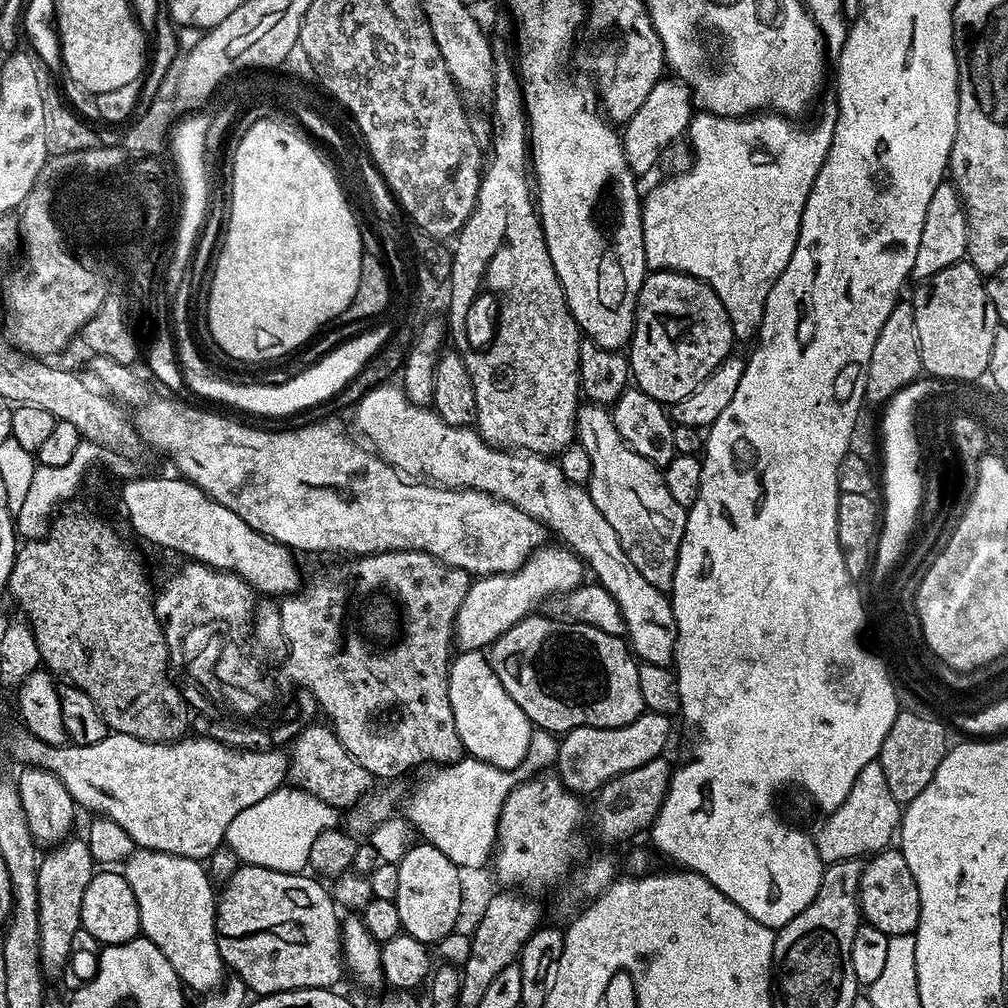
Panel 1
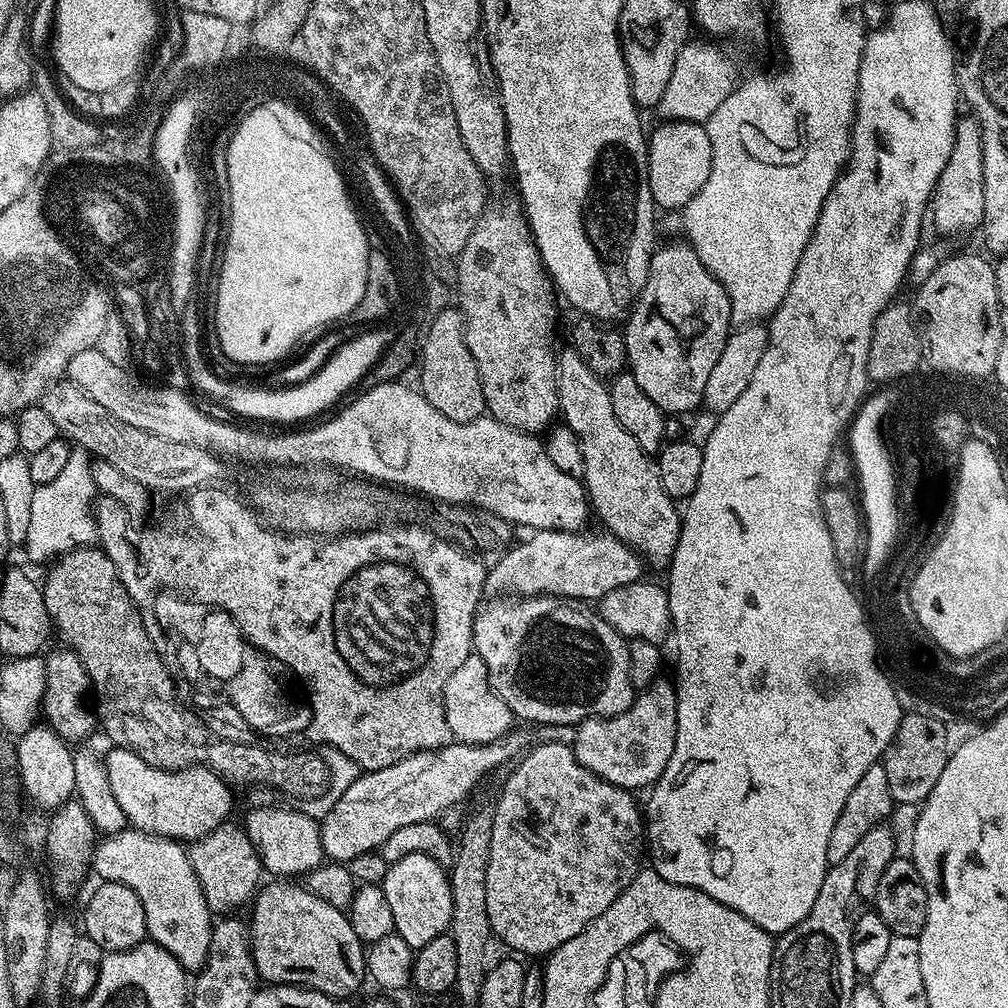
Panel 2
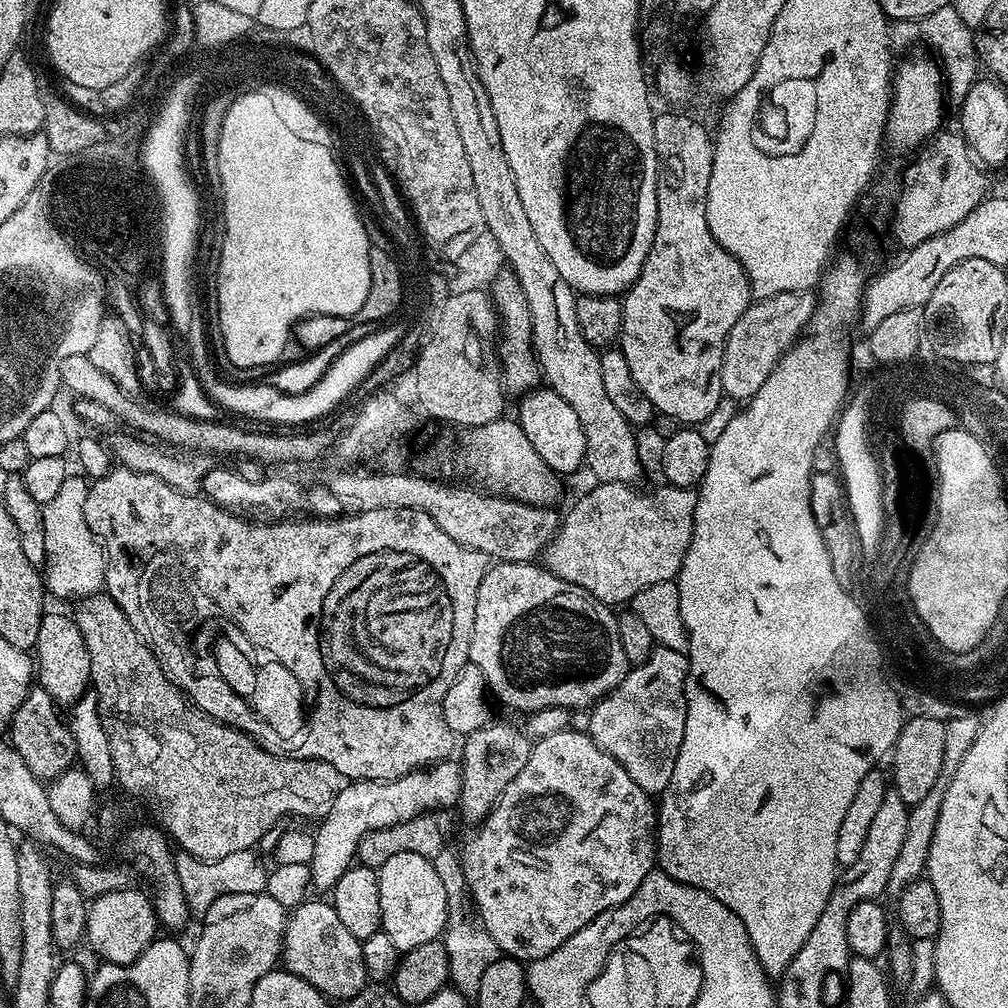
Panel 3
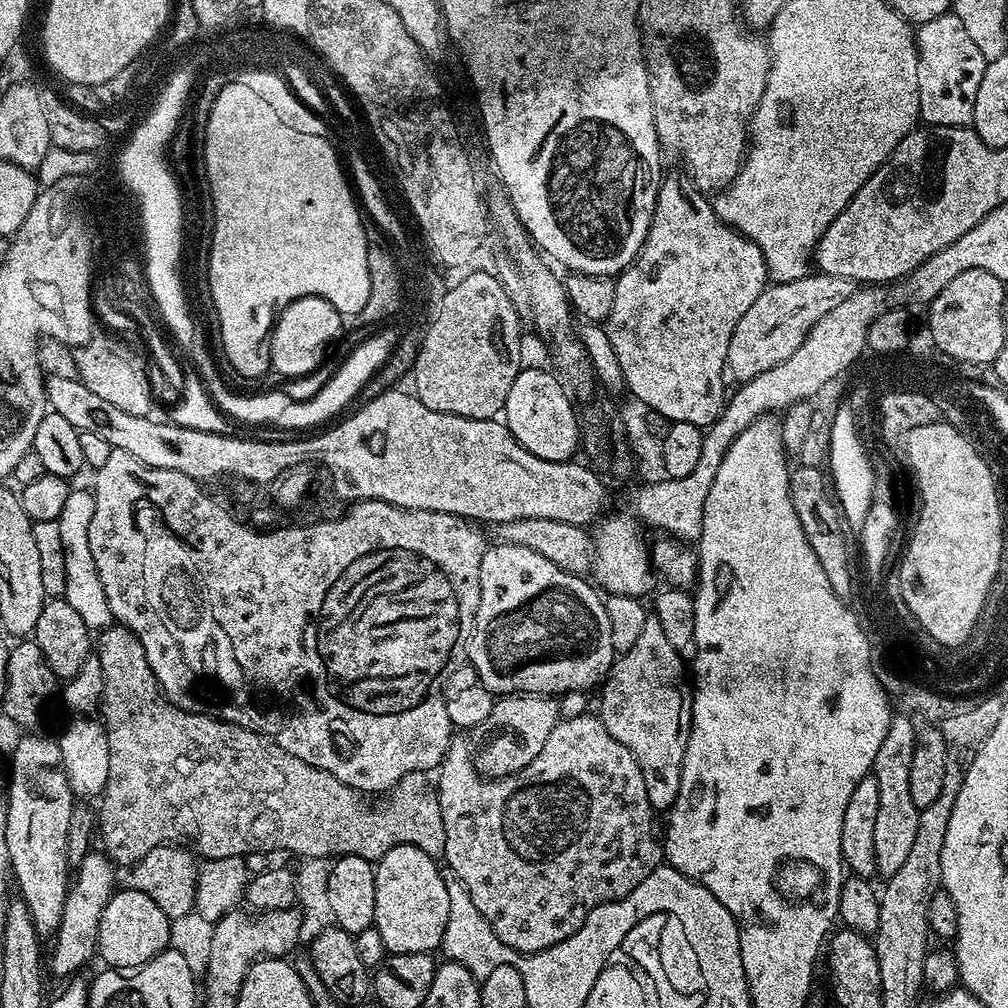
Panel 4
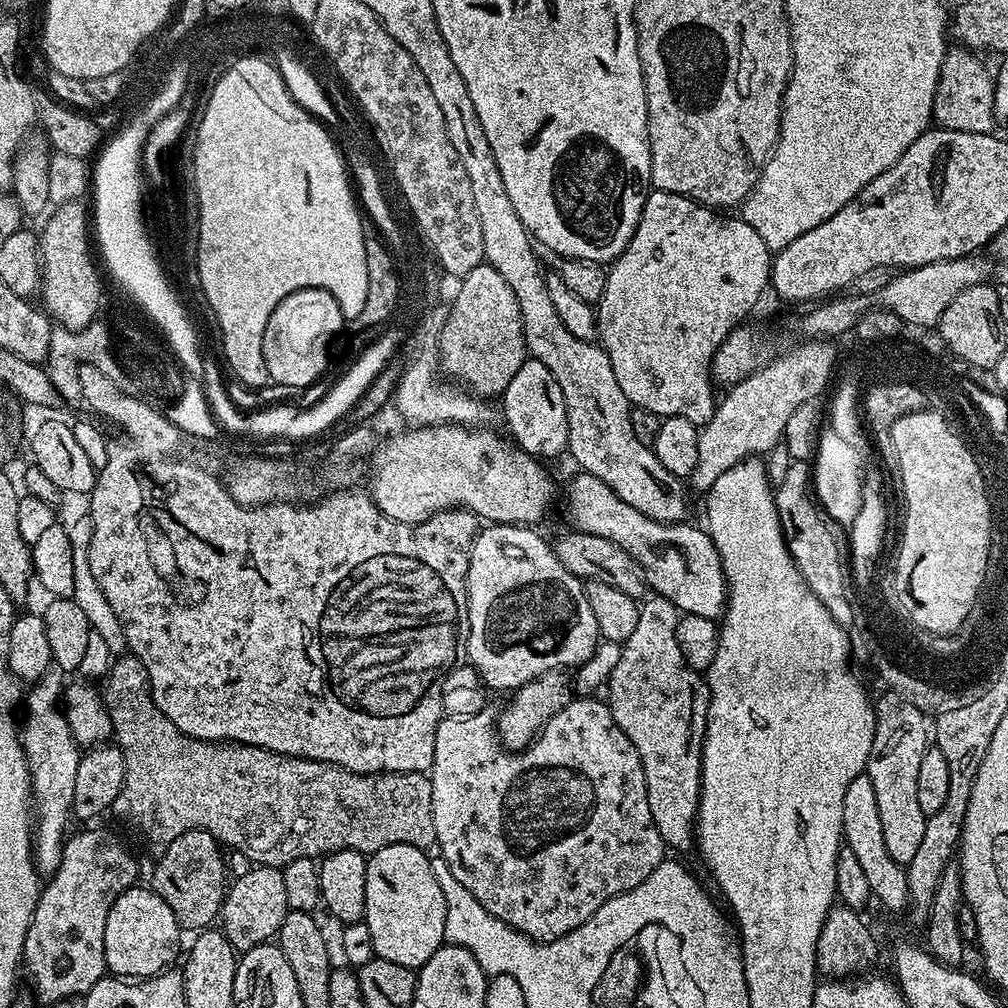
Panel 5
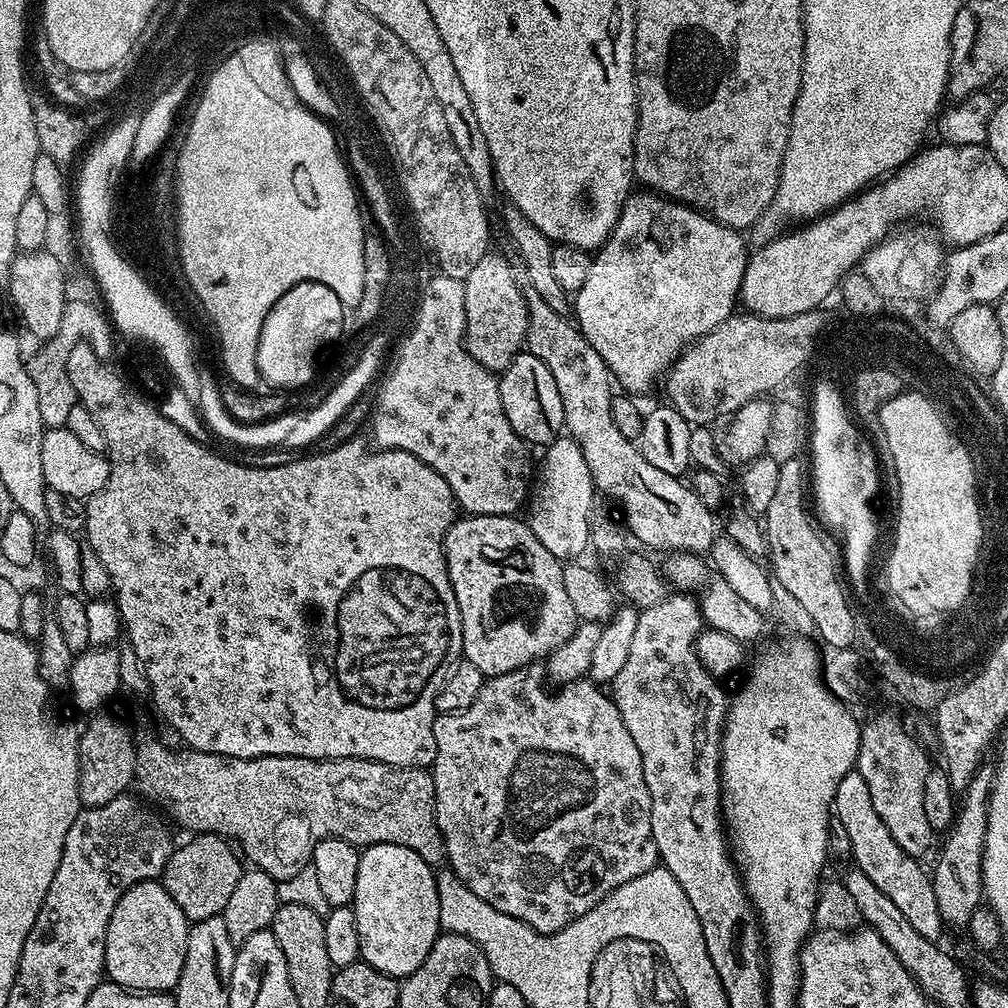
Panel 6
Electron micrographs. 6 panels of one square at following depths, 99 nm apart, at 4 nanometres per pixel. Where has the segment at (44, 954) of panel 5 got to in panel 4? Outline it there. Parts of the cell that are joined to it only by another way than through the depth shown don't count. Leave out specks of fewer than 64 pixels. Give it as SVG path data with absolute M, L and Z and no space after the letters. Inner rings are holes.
M89 850L86 858L82 858L80 867L75 869L74 879L68 886L66 906L62 910L62 922L51 937L52 953L47 953L46 968L49 973L63 978L75 977L79 968L91 956L97 955L98 926L102 922L102 910L110 902L112 893L118 888L118 868L103 851Z

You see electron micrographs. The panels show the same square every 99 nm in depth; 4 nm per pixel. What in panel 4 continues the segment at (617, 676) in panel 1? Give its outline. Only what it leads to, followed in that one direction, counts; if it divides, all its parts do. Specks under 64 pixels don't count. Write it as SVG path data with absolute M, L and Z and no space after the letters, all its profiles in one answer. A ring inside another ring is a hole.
M496 542L496 545L485 547L480 571L480 601L476 611L476 624L472 628L472 639L468 642L467 659L472 660L472 668L477 672L479 683L483 684L493 694L515 696L517 694L531 694L533 696L550 696L560 698L568 691L582 691L587 693L590 688L603 685L607 675L616 663L618 653L614 650L614 641L610 638L610 618L604 609L601 593L591 583L587 584L584 576L575 576L550 562L550 558L542 558L542 554L534 554L526 546Z

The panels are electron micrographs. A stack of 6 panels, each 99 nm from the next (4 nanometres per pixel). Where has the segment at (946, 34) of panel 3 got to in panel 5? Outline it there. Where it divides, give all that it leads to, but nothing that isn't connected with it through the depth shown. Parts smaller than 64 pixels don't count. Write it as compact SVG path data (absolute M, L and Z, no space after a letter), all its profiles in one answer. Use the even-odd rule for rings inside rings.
M952 47L945 53L935 90L933 121L941 128L966 133L988 133L996 126L993 114L993 86L995 81L986 74L983 61L969 49Z

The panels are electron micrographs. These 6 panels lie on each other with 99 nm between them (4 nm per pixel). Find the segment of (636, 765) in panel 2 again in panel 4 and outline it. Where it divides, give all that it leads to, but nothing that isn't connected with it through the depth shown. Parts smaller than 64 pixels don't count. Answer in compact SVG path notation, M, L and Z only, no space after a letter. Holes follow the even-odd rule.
M654 614L642 626L638 642L617 655L602 691L598 715L606 730L610 730L610 738L618 738L634 754L653 808L671 808L678 798L682 758L686 758L686 742L692 733L692 693L685 657L670 646L670 638L666 638Z

